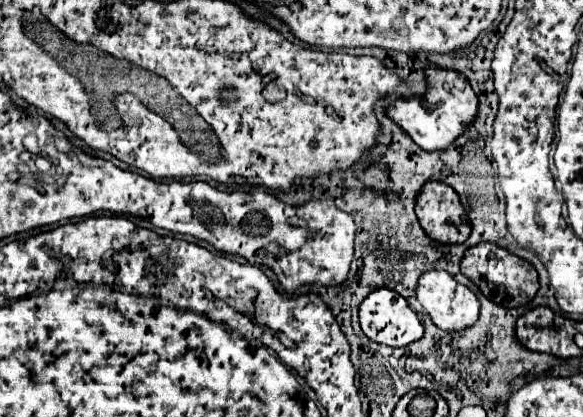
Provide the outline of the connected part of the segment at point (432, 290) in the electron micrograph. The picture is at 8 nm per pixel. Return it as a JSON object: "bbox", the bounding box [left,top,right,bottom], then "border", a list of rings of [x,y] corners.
{"bbox":[416,271,480,333],"border":[[[428,271],[428,273],[424,273],[418,281],[416,297],[422,303],[424,311],[432,317],[434,325],[440,327],[442,331],[448,331],[448,333],[468,329],[470,325],[474,325],[474,321],[478,319],[478,313],[480,313],[480,303],[476,299],[476,295],[468,287],[456,283],[452,279],[452,275],[448,275],[446,271]]]}

